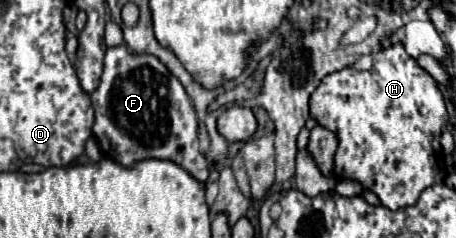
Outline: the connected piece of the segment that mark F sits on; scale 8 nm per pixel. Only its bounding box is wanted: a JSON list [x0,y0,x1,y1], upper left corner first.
[91,46,209,182]

